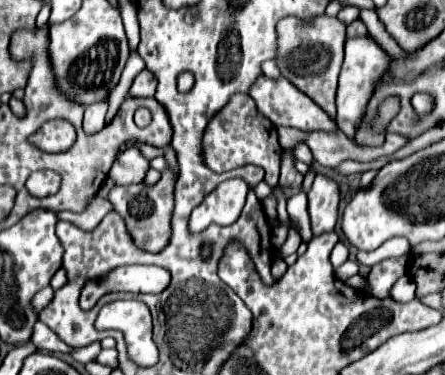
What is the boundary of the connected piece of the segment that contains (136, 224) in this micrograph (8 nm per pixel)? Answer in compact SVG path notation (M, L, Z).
M171 169L163 171L163 177L155 185L131 185L131 187L115 187L109 193L109 201L113 203L115 211L123 215L127 229L131 231L131 237L139 243L139 247L147 251L161 251L167 245L167 239L171 237L171 211L173 211L173 185L175 175Z

